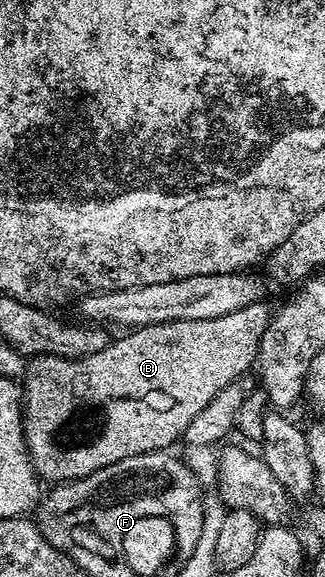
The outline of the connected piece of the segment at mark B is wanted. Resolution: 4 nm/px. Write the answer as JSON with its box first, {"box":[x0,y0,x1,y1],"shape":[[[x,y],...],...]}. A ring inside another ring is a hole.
{"box":[23,301,269,483],"shape":[[[263,301],[253,303],[249,307],[241,307],[241,311],[233,311],[217,319],[197,319],[196,321],[166,321],[160,325],[141,325],[134,331],[127,331],[123,338],[112,340],[105,351],[97,351],[97,355],[88,357],[48,357],[36,355],[30,358],[26,366],[25,408],[23,410],[23,437],[27,440],[27,452],[31,454],[31,465],[35,469],[36,478],[47,483],[62,483],[76,481],[85,475],[93,475],[93,471],[101,471],[101,467],[109,467],[113,463],[121,463],[121,459],[129,459],[142,453],[157,453],[172,448],[171,444],[182,438],[185,427],[193,423],[195,417],[200,417],[208,403],[219,394],[224,387],[238,382],[239,376],[247,368],[256,364],[259,355],[259,344],[267,330],[269,309]]]}

